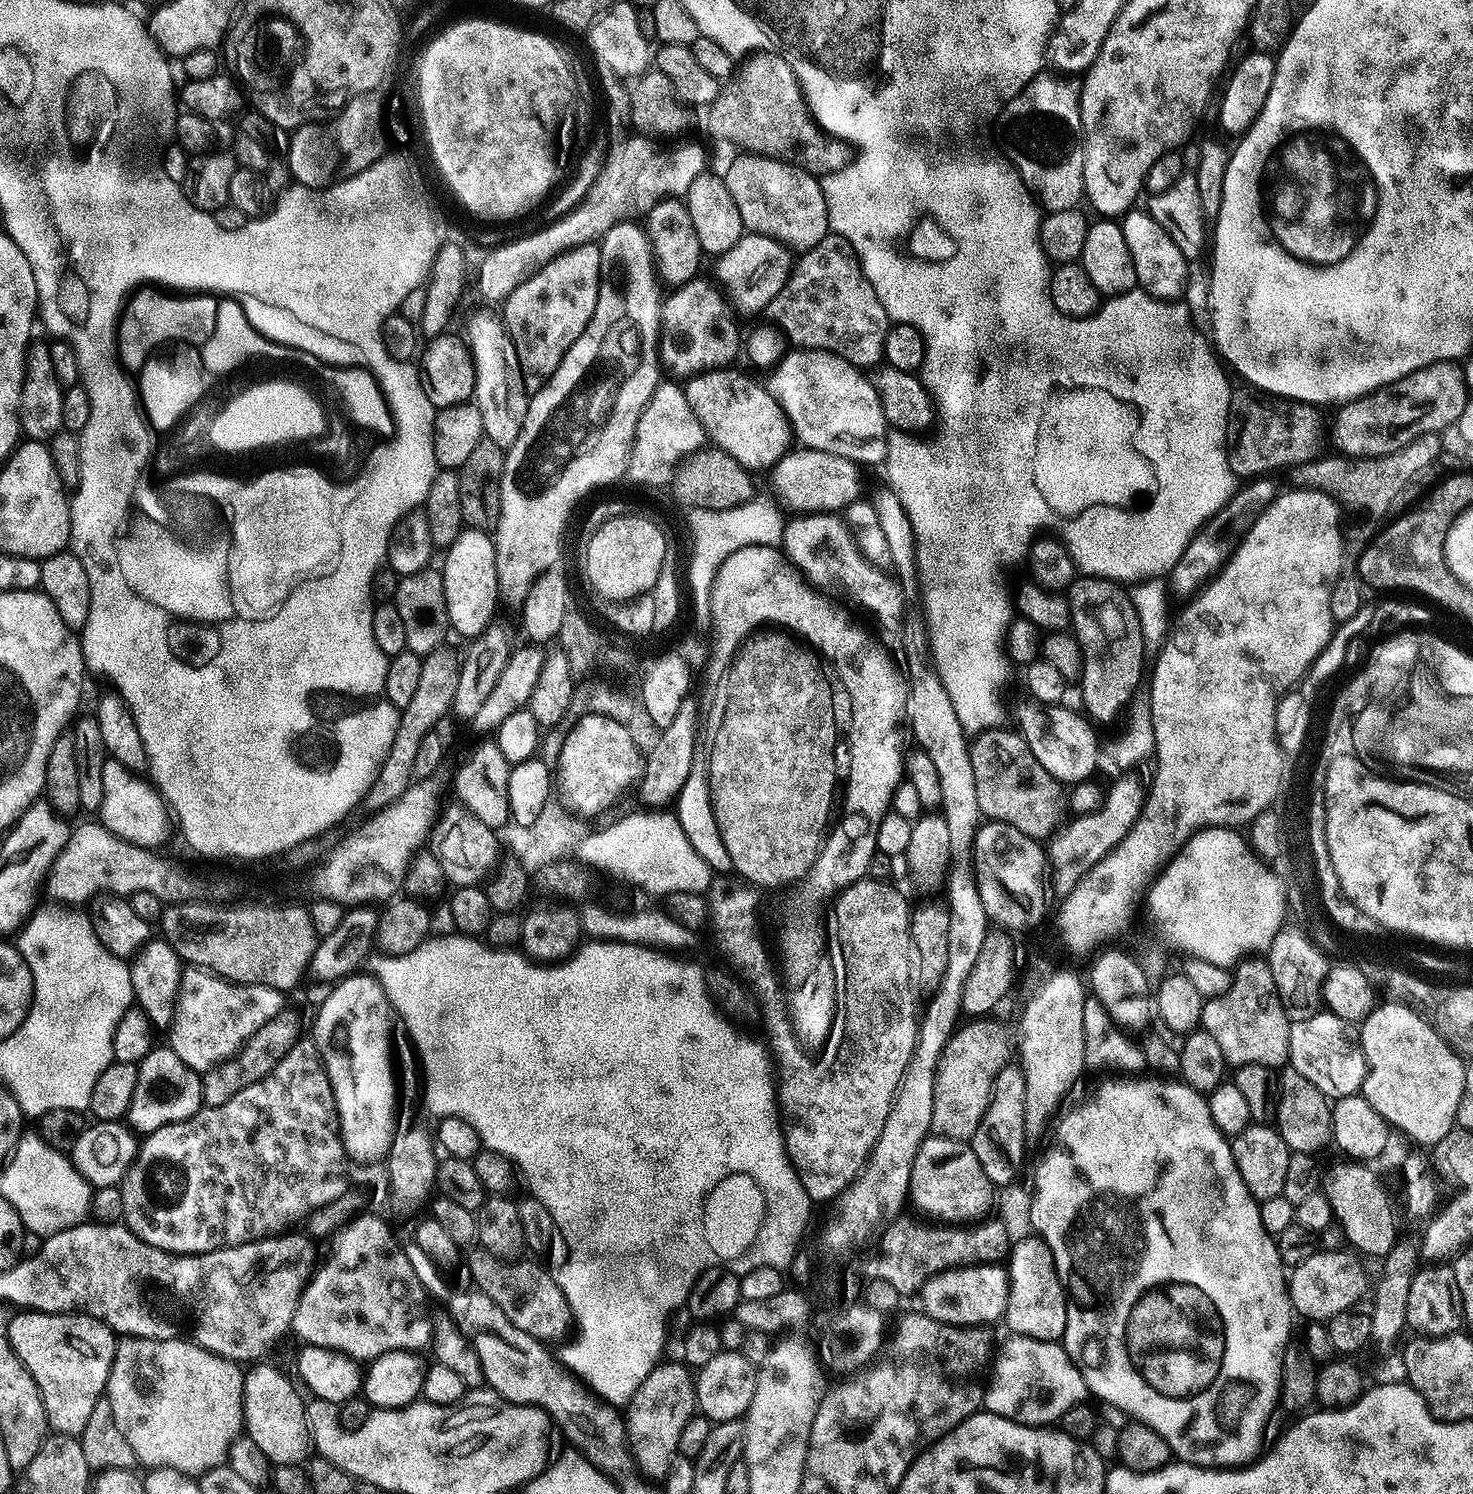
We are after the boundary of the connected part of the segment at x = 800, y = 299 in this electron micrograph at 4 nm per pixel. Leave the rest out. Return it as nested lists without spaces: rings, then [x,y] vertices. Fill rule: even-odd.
[[[830,234],[822,238],[818,246],[807,249],[801,256],[804,257],[795,261],[786,286],[782,286],[779,294],[768,304],[766,316],[773,320],[771,323],[783,333],[785,341],[793,349],[822,350],[846,358],[846,362],[858,369],[875,369],[884,360],[884,339],[890,321],[874,286],[870,286],[870,282],[864,276],[856,251],[850,246],[850,242],[846,242],[846,238]]]

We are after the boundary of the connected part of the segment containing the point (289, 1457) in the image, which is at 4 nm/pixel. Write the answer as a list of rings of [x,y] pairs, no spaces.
[[[256,1362],[244,1374],[244,1432],[254,1438],[255,1444],[266,1454],[269,1465],[294,1464],[303,1465],[309,1459],[310,1437],[308,1435],[308,1413],[305,1397],[300,1397],[301,1389],[294,1383],[293,1377],[279,1372],[269,1362]]]

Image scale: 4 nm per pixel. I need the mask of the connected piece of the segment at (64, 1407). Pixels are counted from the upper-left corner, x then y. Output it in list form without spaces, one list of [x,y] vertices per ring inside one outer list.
[[[20,1310],[8,1324],[6,1335],[14,1354],[38,1382],[46,1406],[49,1429],[62,1436],[79,1437],[94,1410],[94,1402],[105,1395],[108,1375],[116,1353],[117,1333],[100,1320],[83,1314]]]

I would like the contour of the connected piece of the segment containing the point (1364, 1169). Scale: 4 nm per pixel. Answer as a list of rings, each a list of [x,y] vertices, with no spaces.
[[[1344,1162],[1332,1164],[1328,1173],[1322,1176],[1322,1191],[1330,1202],[1333,1219],[1343,1230],[1345,1241],[1360,1244],[1361,1248],[1372,1256],[1383,1258],[1393,1248],[1398,1231],[1394,1224],[1394,1212],[1388,1192],[1375,1172],[1375,1167],[1364,1162]]]

